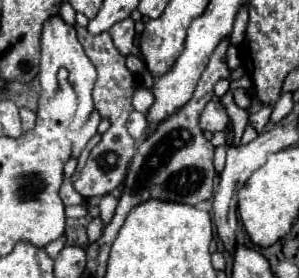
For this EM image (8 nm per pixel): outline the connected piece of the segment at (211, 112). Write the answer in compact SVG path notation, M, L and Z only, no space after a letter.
M210 100L200 116L200 128L208 132L226 132L228 122L230 118L218 100Z

